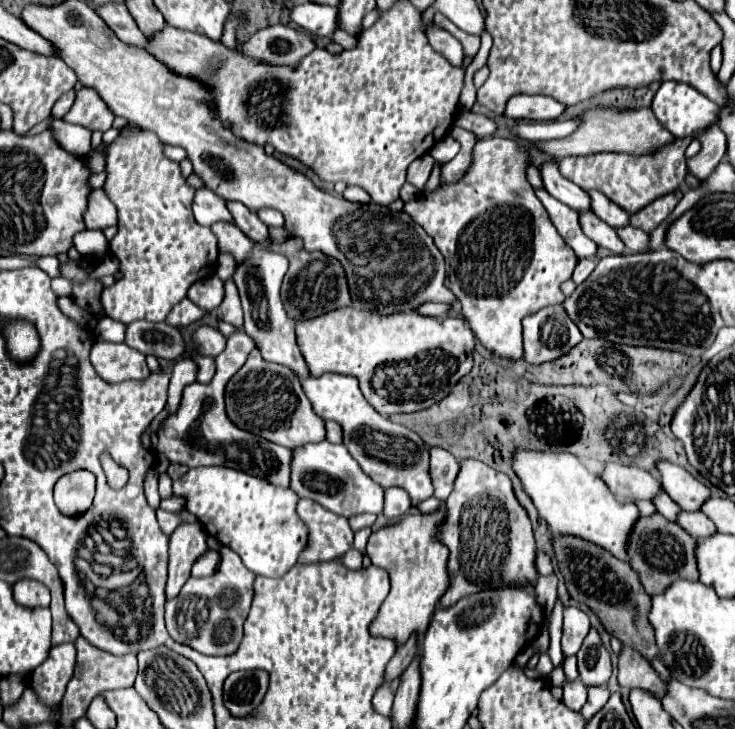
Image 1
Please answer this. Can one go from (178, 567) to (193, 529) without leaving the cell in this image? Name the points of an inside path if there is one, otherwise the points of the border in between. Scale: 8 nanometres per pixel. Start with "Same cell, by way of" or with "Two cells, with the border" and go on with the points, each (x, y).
Same cell, by way of (180, 568), (185, 557), (185, 545)

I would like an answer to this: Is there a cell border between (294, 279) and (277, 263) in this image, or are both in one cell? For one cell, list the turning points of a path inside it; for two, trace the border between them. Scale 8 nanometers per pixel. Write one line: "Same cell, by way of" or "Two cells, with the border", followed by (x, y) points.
Two cells, with the border (270, 241), (268, 247), (270, 251), (284, 254), (288, 258), (288, 270), (282, 281), (280, 297), (287, 314), (296, 322)

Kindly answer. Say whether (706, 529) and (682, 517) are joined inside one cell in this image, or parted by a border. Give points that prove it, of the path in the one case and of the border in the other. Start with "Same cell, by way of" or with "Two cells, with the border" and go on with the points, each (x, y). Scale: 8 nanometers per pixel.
Same cell, by way of (694, 523)

